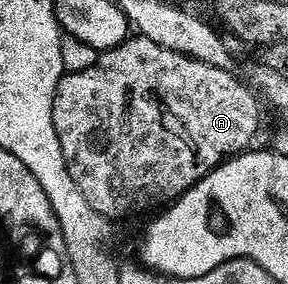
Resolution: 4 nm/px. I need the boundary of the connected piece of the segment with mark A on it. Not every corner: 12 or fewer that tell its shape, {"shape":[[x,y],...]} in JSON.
{"shape":[[139,34],[64,75],[53,126],[119,222],[248,151],[260,97]]}

